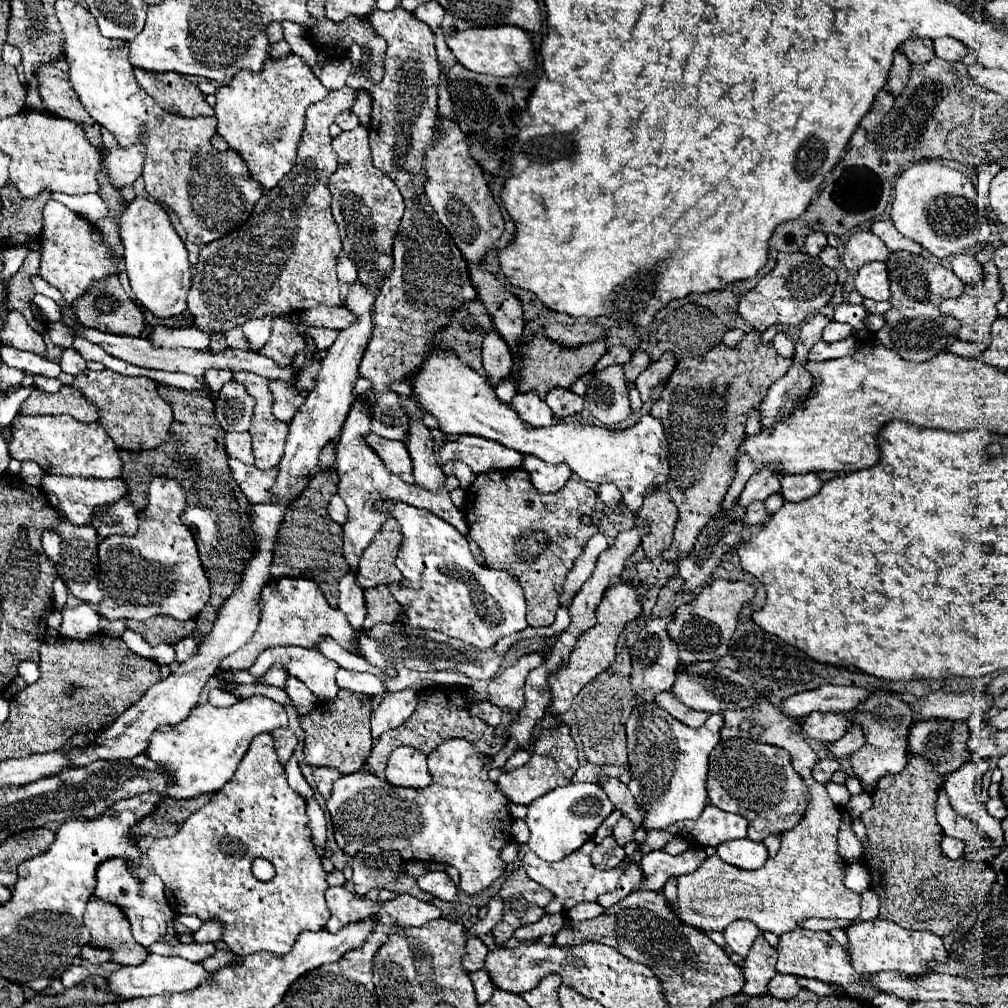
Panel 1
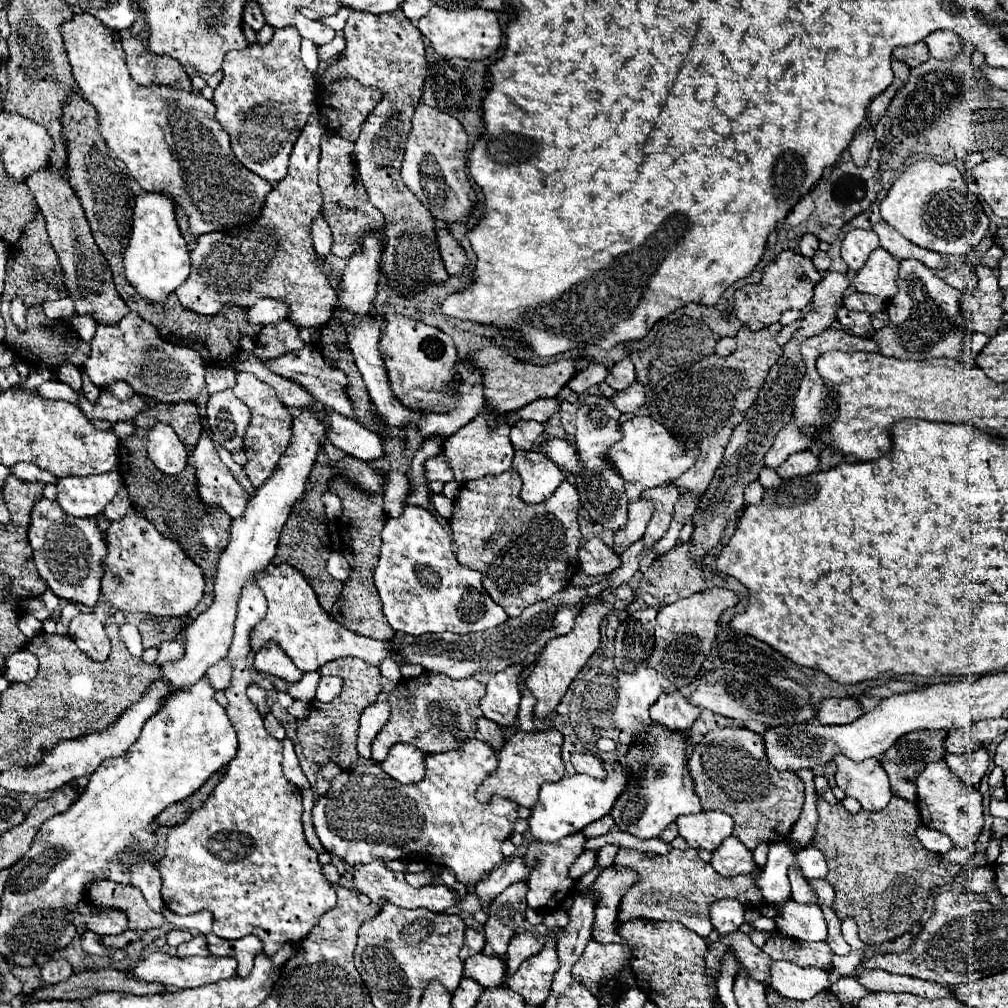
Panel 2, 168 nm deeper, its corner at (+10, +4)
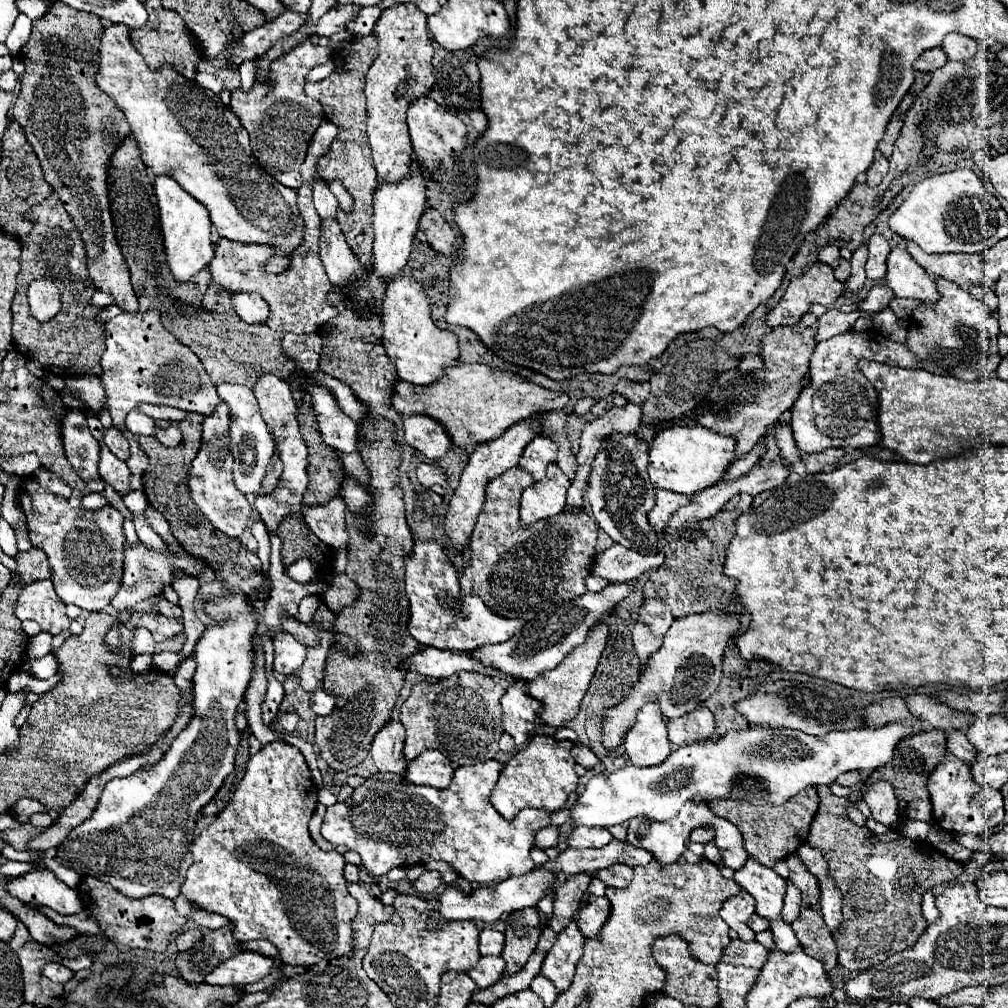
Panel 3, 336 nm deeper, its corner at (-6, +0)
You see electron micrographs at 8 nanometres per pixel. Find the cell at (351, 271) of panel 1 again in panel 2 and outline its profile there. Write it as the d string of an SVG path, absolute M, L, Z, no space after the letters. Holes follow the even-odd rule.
M318 217L312 225L312 241L314 241L314 249L320 257L328 259L332 255L332 233L330 233L328 223L322 217Z

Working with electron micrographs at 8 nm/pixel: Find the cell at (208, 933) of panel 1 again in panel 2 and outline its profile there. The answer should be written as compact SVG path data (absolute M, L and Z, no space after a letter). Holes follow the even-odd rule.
M174 929L174 931L170 931L170 933L166 935L166 941L168 941L168 945L172 945L172 947L178 947L180 943L190 941L190 939L192 939L192 933L186 931L186 929Z

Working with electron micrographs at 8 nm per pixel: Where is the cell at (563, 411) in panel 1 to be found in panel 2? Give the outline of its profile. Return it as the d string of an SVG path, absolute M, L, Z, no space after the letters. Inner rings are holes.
M536 399L536 401L528 403L524 409L508 413L502 421L510 423L510 425L516 423L518 419L534 419L534 421L546 423L558 409L560 409L560 401L558 399Z

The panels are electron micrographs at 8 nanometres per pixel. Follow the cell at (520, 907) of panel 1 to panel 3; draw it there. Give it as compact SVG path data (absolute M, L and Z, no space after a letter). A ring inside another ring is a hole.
M520 909L508 915L504 931L506 943L502 949L502 957L506 961L504 975L514 975L524 967L538 945L540 929L540 915L536 909Z

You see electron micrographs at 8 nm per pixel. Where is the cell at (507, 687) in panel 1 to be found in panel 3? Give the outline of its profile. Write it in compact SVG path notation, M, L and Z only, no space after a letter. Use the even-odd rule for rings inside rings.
M514 681L502 695L500 703L504 709L502 727L516 741L516 747L522 749L534 731L534 721L542 703L526 693L524 681Z

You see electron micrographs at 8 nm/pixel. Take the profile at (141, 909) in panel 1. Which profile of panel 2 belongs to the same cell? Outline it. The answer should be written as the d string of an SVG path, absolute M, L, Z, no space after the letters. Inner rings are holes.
M82 899L78 903L78 913L84 917L88 929L100 935L120 935L128 929L128 917L124 917L124 913L116 913L116 909L108 909L108 913L104 913L104 909L92 909L92 905Z

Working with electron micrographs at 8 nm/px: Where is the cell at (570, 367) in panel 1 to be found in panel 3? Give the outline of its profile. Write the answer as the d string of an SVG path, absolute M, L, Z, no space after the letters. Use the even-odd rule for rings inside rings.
M448 365L444 377L432 385L412 385L398 381L392 387L392 409L400 415L428 415L436 419L452 439L454 447L466 447L470 443L486 443L498 439L508 427L520 423L530 413L558 411L568 405L566 393L556 393L528 381L522 381L514 373L502 373L488 365Z

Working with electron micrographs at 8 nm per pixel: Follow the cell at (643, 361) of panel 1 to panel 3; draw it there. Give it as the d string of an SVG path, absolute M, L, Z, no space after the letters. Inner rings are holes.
M620 379L614 393L626 397L634 405L642 405L650 395L650 383L634 383L634 381Z

